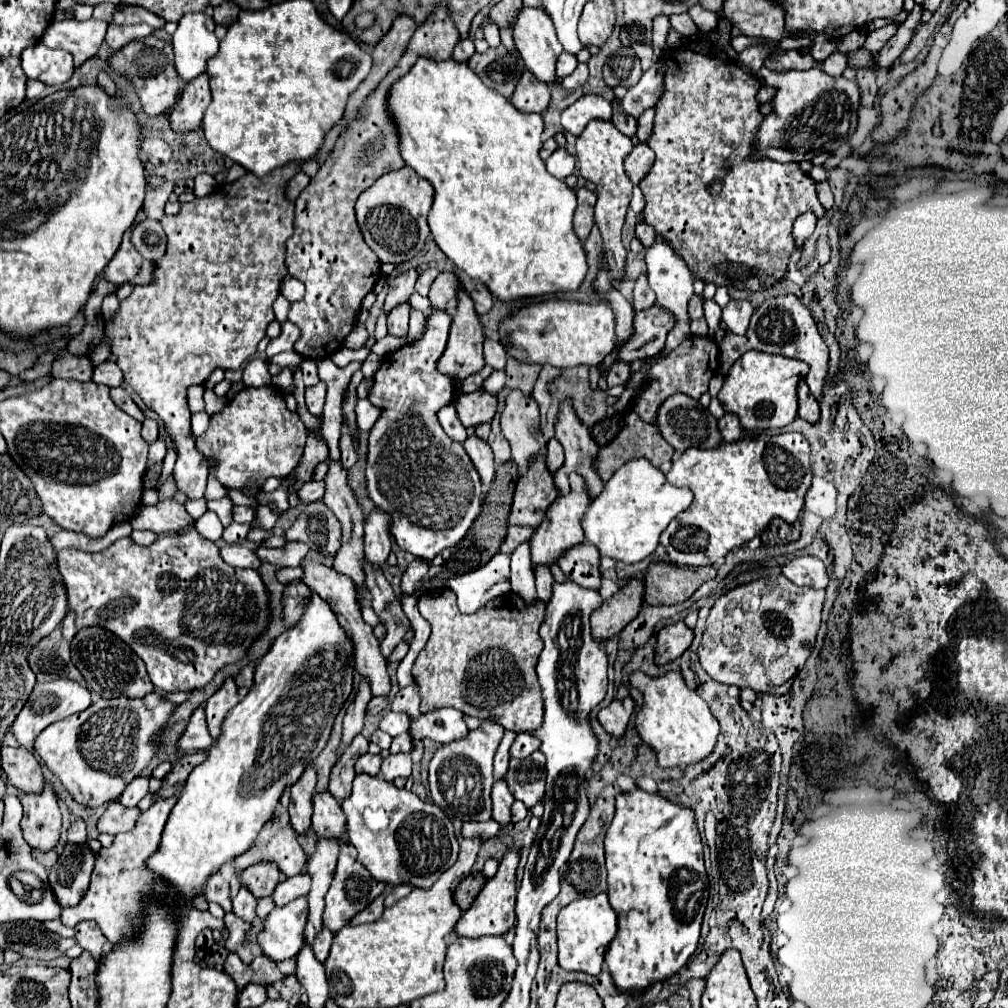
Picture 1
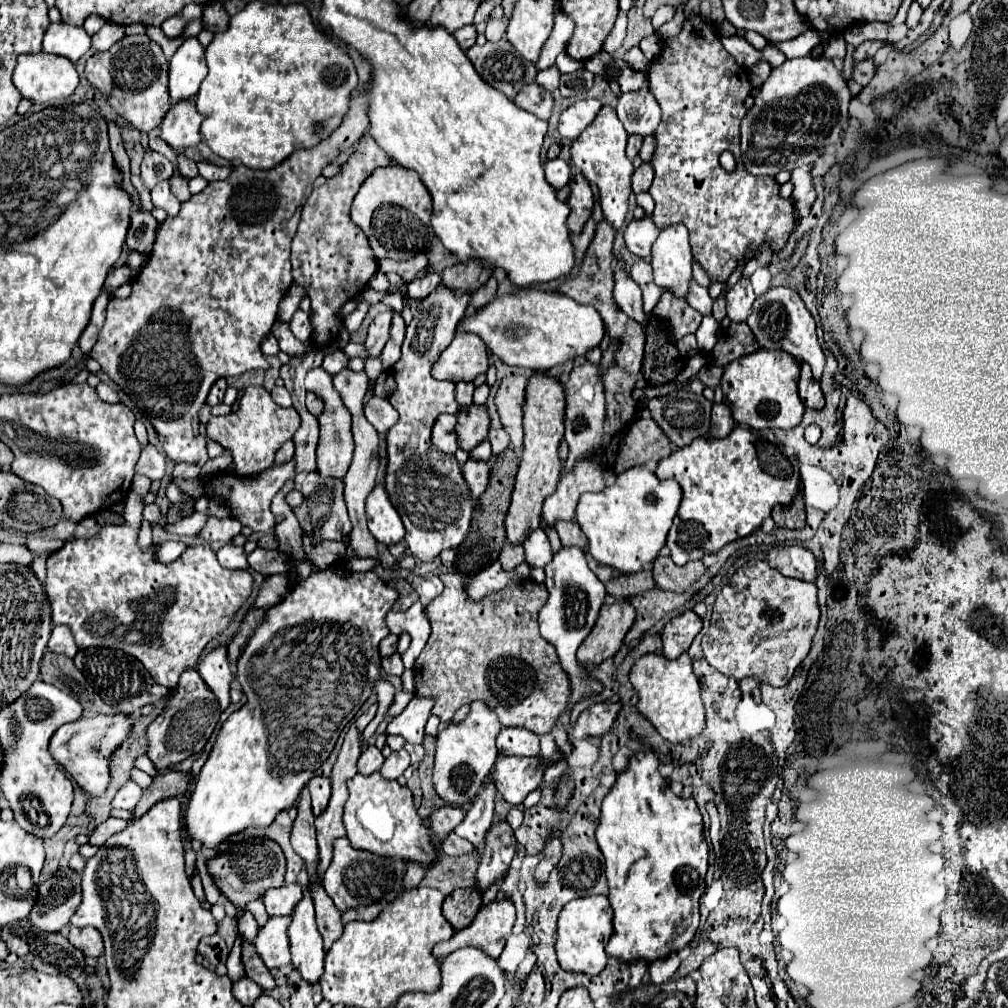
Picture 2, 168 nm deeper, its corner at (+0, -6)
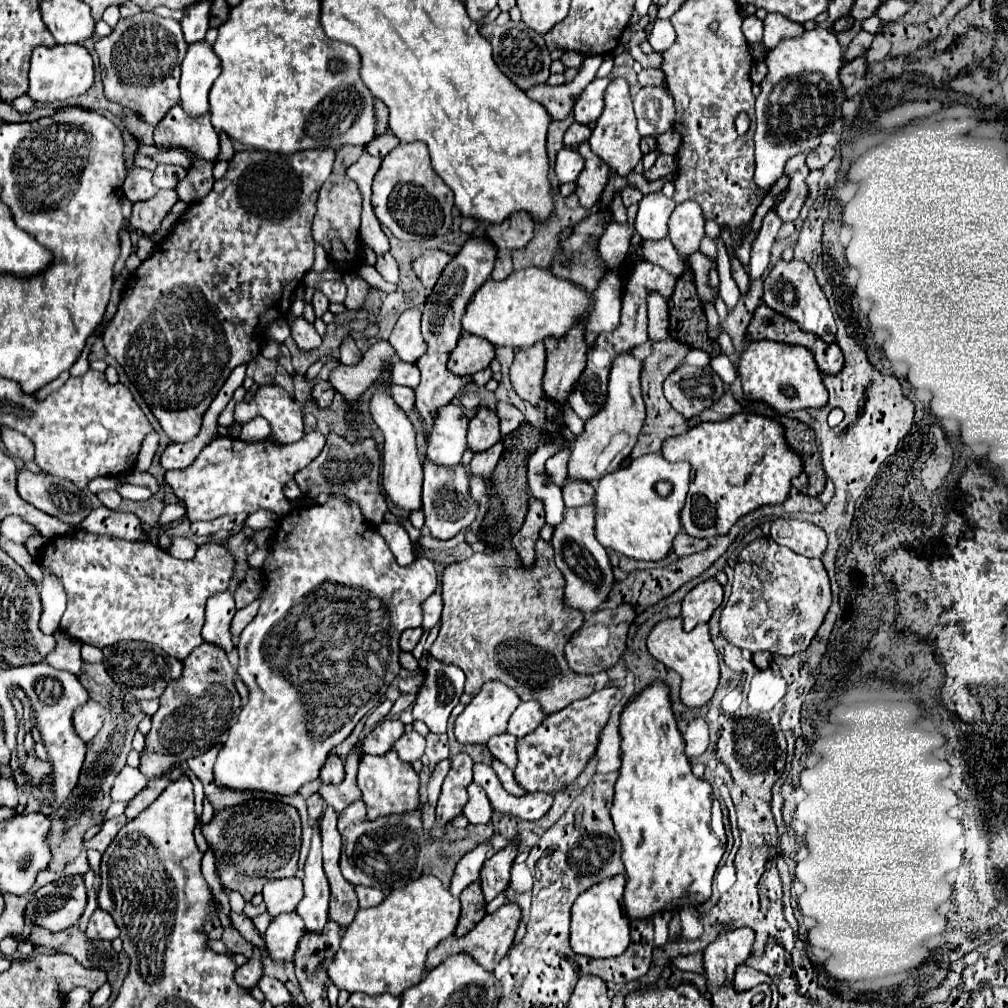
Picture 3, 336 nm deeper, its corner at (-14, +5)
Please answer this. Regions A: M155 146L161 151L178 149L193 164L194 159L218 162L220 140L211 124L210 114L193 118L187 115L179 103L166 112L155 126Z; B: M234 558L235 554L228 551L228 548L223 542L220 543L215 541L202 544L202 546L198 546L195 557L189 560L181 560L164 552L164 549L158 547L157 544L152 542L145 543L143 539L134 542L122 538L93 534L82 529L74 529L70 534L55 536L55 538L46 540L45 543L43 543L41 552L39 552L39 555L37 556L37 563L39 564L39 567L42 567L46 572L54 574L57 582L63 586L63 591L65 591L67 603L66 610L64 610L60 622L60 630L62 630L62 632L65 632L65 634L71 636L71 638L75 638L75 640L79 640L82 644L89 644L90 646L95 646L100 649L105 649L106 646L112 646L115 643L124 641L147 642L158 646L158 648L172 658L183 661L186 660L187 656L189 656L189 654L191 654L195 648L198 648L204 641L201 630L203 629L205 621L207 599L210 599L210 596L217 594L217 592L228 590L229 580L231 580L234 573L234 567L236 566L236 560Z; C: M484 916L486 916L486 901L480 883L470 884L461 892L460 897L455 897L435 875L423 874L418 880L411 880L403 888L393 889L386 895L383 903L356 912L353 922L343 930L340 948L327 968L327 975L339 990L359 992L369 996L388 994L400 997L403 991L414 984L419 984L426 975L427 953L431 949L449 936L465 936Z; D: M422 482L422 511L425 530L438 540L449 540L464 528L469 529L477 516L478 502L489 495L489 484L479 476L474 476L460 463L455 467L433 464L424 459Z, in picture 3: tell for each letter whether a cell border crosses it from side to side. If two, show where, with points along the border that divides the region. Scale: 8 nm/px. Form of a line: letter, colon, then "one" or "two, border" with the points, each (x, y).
A: one
B: one
C: two, border (460, 897), (459, 917), (454, 934)
D: two, border (472, 475), (468, 479), (468, 491), (469, 495), (477, 503)

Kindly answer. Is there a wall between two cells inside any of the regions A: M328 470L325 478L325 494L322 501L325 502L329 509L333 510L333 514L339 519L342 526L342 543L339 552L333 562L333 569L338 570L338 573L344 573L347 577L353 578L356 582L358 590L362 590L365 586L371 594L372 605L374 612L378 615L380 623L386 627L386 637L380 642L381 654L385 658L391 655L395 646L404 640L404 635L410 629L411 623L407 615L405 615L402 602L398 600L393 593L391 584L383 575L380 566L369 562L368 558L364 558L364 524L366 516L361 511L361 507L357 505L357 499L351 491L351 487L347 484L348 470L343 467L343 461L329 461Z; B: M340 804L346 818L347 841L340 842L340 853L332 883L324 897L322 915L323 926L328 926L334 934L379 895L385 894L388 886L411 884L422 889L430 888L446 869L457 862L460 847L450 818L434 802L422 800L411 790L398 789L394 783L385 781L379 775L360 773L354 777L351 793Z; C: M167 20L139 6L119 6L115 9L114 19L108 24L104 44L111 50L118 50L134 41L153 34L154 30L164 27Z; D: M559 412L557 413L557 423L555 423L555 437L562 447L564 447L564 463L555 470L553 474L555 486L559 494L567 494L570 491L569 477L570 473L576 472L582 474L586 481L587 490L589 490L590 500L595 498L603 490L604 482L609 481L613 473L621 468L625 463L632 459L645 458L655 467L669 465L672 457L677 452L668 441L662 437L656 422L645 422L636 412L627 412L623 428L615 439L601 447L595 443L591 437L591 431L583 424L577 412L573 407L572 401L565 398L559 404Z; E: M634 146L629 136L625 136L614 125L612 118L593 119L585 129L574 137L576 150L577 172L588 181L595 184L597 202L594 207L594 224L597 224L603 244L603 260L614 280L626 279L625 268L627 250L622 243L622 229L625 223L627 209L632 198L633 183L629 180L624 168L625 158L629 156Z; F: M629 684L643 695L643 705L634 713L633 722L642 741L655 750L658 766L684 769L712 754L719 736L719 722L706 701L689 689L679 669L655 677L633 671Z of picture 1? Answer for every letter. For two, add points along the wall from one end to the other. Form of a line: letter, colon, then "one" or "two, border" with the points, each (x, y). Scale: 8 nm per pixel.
A: two, border (363, 557), (361, 559), (361, 567), (364, 571), (365, 585)
B: two, border (347, 841), (356, 851), (357, 860), (373, 876), (388, 885)
C: two, border (112, 22), (114, 21), (117, 24), (145, 23), (153, 30)
D: two, border (600, 448), (593, 465), (603, 482)
E: one
F: one

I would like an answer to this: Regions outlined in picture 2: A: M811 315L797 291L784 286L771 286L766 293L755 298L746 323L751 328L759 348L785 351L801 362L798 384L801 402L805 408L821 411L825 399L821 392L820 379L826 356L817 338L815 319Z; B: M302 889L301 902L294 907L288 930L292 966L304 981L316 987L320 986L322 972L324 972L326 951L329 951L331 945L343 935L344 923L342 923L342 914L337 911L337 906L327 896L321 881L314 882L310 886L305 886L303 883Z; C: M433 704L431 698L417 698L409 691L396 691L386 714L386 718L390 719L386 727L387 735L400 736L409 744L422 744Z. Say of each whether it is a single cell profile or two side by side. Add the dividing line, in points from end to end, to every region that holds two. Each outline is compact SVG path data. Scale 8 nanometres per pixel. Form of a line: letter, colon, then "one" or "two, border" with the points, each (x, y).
A: two, border (801, 362), (805, 362), (811, 370), (811, 375), (819, 380)
B: two, border (311, 885), (309, 891), (313, 901), (315, 926), (322, 939), (322, 947), (325, 952)
C: two, border (415, 696), (398, 714), (389, 718)

